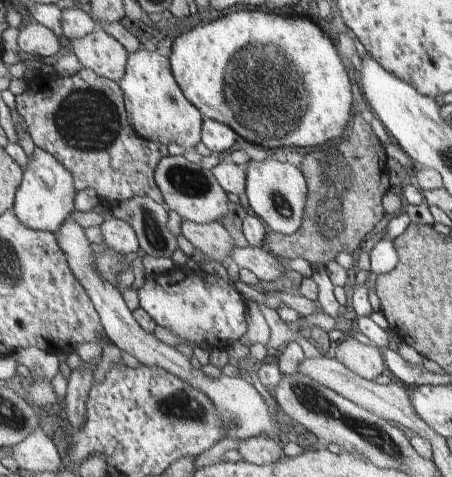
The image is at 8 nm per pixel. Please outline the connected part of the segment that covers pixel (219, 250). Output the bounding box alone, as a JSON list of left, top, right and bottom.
[182,219,237,266]

